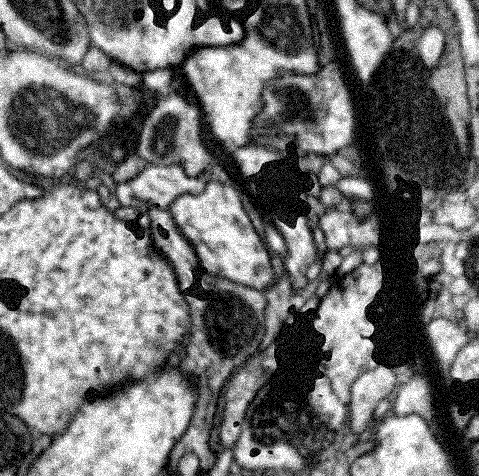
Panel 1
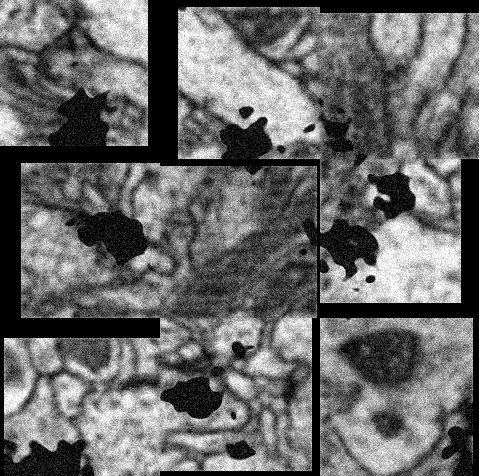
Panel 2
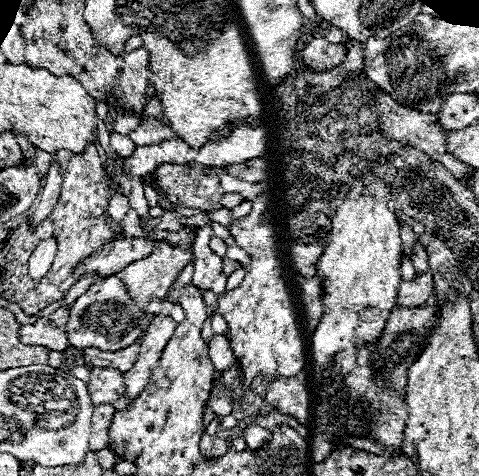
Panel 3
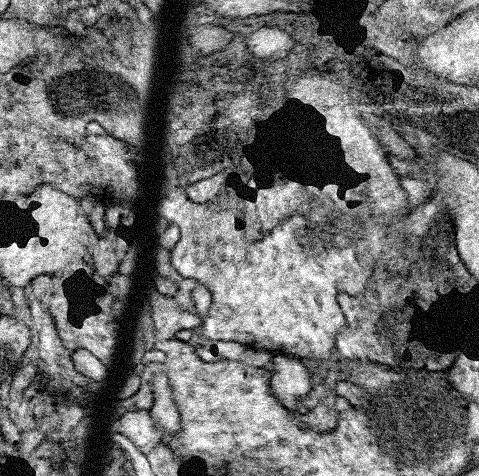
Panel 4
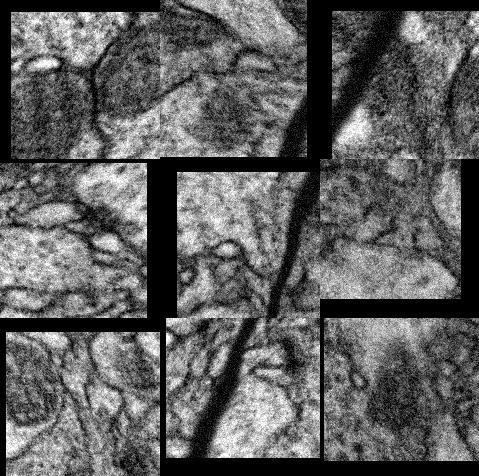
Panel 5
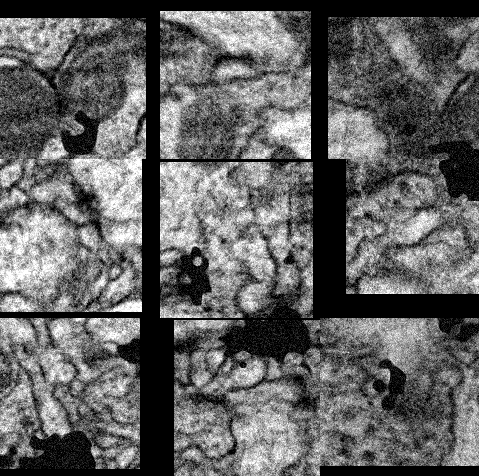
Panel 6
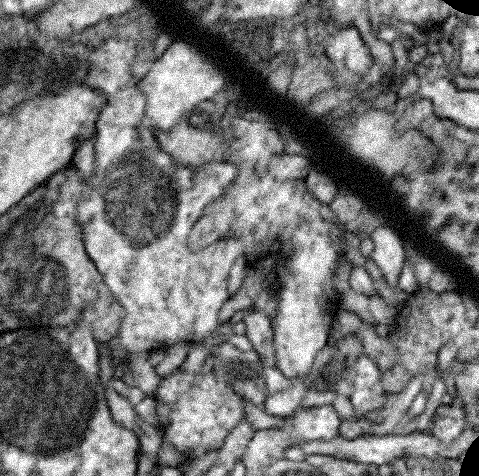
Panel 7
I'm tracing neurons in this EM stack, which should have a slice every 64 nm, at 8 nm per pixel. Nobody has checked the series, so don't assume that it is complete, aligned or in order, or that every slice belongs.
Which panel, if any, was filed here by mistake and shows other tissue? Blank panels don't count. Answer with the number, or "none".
1

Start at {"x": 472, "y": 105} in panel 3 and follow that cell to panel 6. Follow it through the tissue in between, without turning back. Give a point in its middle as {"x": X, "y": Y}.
{"x": 473, "y": 56}

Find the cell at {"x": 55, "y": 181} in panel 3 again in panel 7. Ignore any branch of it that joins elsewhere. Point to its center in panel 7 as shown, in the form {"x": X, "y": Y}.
{"x": 392, "y": 412}

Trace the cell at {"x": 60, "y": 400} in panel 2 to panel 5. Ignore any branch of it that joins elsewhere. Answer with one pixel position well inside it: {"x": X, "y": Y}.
{"x": 104, "y": 402}

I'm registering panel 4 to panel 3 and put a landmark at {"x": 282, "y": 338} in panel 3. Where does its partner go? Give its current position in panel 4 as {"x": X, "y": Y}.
{"x": 307, "y": 308}

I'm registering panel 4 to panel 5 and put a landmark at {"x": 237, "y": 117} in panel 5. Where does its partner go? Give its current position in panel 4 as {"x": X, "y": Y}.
{"x": 323, "y": 223}

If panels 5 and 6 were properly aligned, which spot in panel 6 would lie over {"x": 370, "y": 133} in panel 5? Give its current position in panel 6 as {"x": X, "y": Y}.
{"x": 376, "y": 151}

